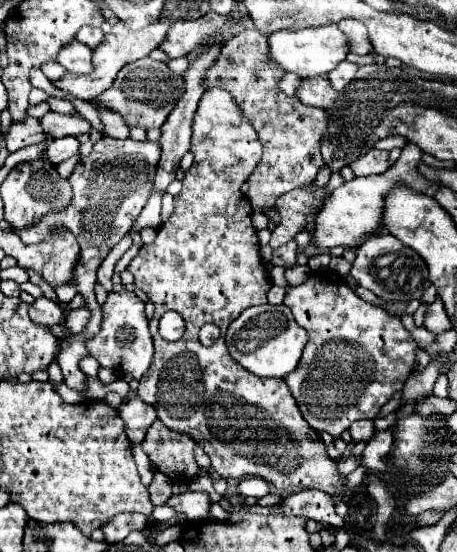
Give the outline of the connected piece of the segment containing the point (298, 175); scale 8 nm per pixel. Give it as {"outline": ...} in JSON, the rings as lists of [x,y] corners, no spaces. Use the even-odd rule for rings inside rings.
{"outline":[[[256,27],[232,37],[224,43],[218,63],[208,69],[204,81],[204,87],[224,87],[236,99],[264,147],[260,163],[248,177],[248,199],[254,213],[268,211],[282,193],[316,179],[318,169],[324,165],[320,159],[320,139],[324,127],[328,127],[324,109],[306,107],[296,97],[288,97],[276,87],[285,72],[278,65],[270,64],[267,41],[266,35],[256,31]]]}

